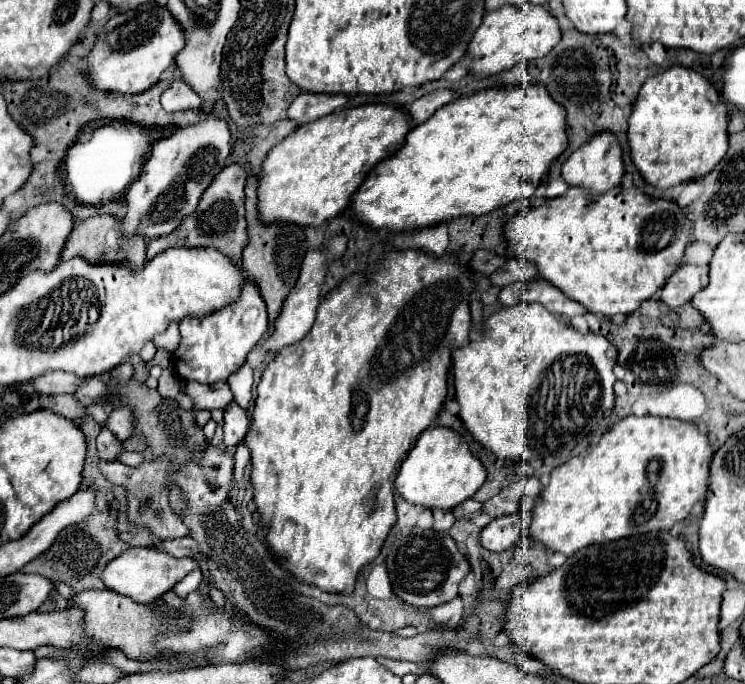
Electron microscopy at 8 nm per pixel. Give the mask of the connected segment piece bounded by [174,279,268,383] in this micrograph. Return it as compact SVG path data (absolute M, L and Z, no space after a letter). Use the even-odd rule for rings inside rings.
M246 279L236 301L224 305L208 317L186 317L184 321L180 321L182 341L174 353L176 373L184 379L200 383L226 381L234 371L238 371L244 365L246 355L262 339L266 331L266 303L260 297L260 289L250 279Z

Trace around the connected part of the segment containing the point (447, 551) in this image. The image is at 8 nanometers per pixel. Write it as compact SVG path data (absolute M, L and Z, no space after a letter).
M414 529L398 537L386 557L386 565L396 595L416 609L432 609L458 597L458 585L470 571L466 557L458 551L450 533L436 533L434 529Z

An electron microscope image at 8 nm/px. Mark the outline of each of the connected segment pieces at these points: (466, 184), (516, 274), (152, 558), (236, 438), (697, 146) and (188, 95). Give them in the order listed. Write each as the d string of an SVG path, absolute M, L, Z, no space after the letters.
M544 85L484 89L440 107L428 121L416 125L408 133L404 147L368 173L364 185L352 197L352 209L364 225L396 231L422 229L462 215L484 215L524 197L530 187L536 189L552 161L566 149L566 111L550 97Z
M510 257L496 273L490 275L490 281L492 281L492 285L506 287L510 283L530 281L530 279L536 279L536 277L538 277L536 265L526 263L526 261L520 261L518 257Z
M136 547L128 549L128 553L122 553L120 557L112 559L110 565L102 573L102 581L108 589L126 595L138 603L152 603L166 591L172 591L172 587L186 577L190 571L200 569L196 559L176 559L166 551L156 551L150 547Z
M232 403L224 411L224 445L228 449L234 449L238 443L242 443L248 433L248 425L250 425L250 421L248 421L244 409L240 409L236 403Z
M674 65L664 73L648 77L642 85L630 115L628 141L634 165L642 177L658 189L702 177L712 171L728 151L726 103L704 75L684 65Z
M174 81L162 95L162 107L166 111L184 111L184 109L198 111L202 107L202 99L184 81Z

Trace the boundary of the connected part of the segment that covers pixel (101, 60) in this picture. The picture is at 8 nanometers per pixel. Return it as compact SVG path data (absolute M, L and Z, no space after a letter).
M146 3L138 9L114 15L98 33L96 45L88 55L88 75L98 89L114 93L140 93L158 83L160 75L174 65L176 55L186 45L186 33L172 13L158 5Z

